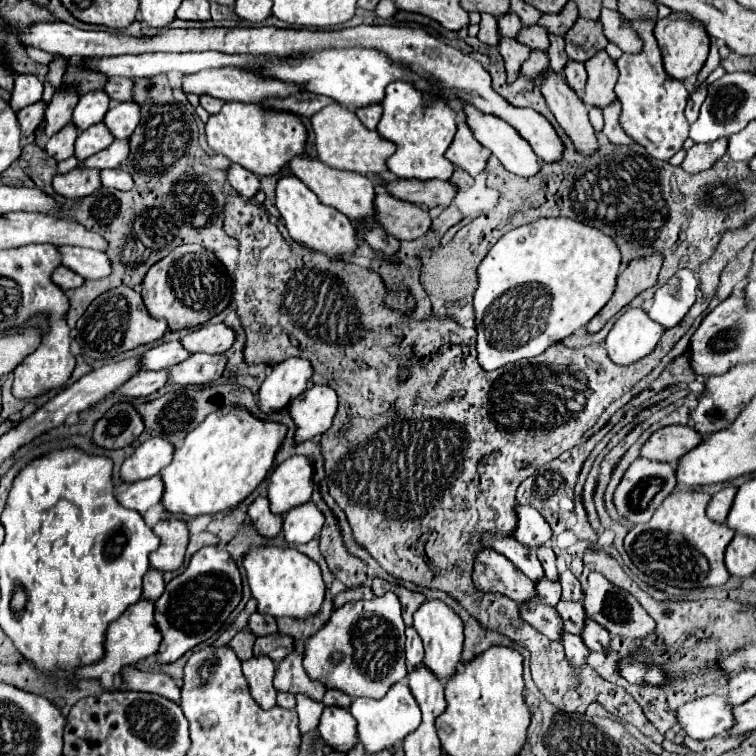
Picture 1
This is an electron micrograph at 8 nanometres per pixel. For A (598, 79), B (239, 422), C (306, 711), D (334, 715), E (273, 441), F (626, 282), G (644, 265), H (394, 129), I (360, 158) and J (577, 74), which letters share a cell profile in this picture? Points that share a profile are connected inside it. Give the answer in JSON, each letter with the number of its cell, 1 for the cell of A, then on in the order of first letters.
{"A":1,"B":2,"C":3,"D":4,"E":2,"F":5,"G":5,"H":6,"I":7,"J":8}

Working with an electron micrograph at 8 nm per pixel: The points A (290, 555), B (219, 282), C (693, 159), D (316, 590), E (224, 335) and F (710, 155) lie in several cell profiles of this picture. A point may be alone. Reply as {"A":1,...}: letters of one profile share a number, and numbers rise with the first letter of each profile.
{"A":1,"B":2,"C":3,"D":1,"E":4,"F":3}

